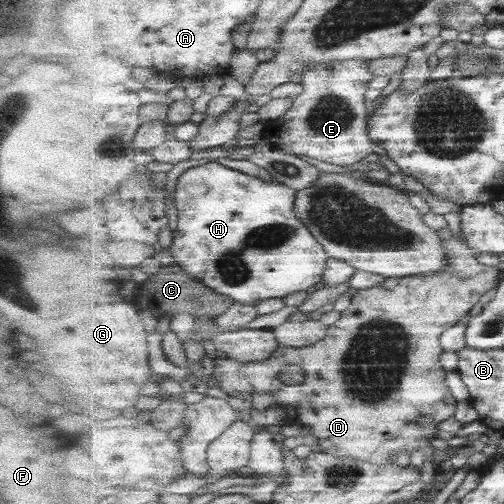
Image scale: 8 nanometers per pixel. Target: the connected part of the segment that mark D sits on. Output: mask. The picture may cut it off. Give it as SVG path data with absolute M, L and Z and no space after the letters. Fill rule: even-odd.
M448 227L448 229L440 229L440 236L444 240L444 246L446 246L446 252L450 256L450 264L448 267L444 267L442 271L438 273L432 273L428 275L418 275L406 278L391 278L386 279L382 285L369 288L366 290L360 290L353 296L353 303L341 313L341 317L336 324L329 327L329 333L323 341L320 341L312 346L304 348L292 348L286 345L279 346L279 350L269 360L264 362L240 362L240 360L234 360L234 358L216 358L215 370L212 378L218 382L218 386L228 394L228 396L234 396L236 398L242 398L242 400L252 401L254 392L272 392L272 395L276 395L278 402L276 404L282 405L284 408L284 424L300 424L302 426L309 426L312 434L320 440L322 448L327 453L336 456L350 456L350 458L358 458L358 460L366 460L372 463L378 462L378 464L390 464L392 462L392 456L396 456L398 452L407 452L412 454L416 450L422 451L426 461L434 460L436 450L432 446L432 441L438 438L440 433L440 425L442 422L455 416L459 401L454 398L448 386L448 372L444 370L440 362L440 358L445 354L444 347L441 343L441 338L444 332L452 326L462 322L464 316L470 315L472 308L476 304L482 302L485 296L490 293L495 293L496 289L502 282L502 272L496 266L488 266L482 264L482 261L478 260L478 252L469 245L469 242L464 238L460 240L460 237L456 236L454 232ZM286 366L301 366L305 370L305 381L297 385L290 385L284 382L284 378L281 373L285 372Z

